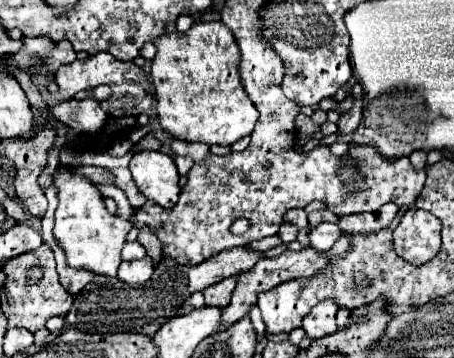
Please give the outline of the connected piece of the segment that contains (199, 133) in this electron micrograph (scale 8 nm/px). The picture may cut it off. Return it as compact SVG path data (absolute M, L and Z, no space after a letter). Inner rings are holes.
M194 22L188 32L174 32L160 36L154 40L156 56L150 64L150 76L156 90L156 106L158 106L158 118L160 126L166 134L178 140L186 142L204 142L208 146L222 144L230 146L236 140L252 134L256 122L258 122L258 110L252 104L252 100L246 96L240 76L238 76L238 44L230 28L222 22Z

